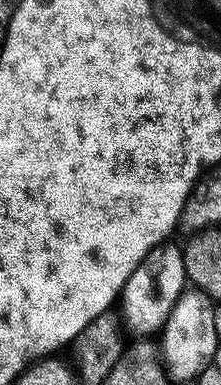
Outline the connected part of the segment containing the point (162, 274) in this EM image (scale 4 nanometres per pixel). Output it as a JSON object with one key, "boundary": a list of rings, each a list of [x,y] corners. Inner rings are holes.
{"boundary":[[[166,240],[159,246],[153,246],[147,256],[131,272],[127,284],[121,290],[119,307],[121,306],[120,321],[130,330],[133,336],[156,335],[169,318],[169,314],[186,293],[187,279],[184,270],[182,247],[176,246],[173,240]],[[125,321],[125,322],[124,322]]]}

